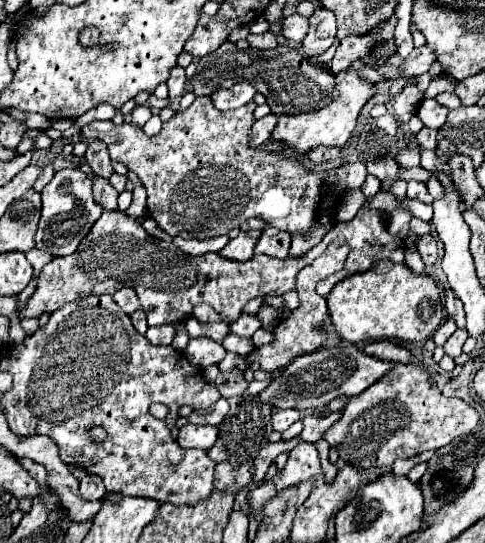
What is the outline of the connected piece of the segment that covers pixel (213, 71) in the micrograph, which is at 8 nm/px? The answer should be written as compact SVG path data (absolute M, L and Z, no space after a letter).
M229 40L223 42L217 52L209 52L199 60L189 86L195 96L209 96L219 88L231 88L237 82L253 84L255 90L267 98L273 114L279 114L279 106L321 106L319 96L329 96L335 90L335 74L309 62L295 48L277 46L273 50L241 50Z

